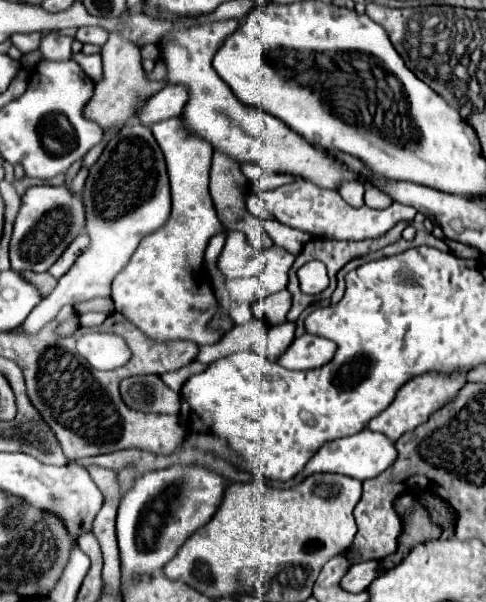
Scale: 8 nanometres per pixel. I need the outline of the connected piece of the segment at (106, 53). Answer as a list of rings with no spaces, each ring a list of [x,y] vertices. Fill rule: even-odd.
[[[112,32],[108,42],[102,46],[102,62],[104,62],[104,78],[96,82],[94,86],[94,96],[86,104],[84,114],[98,122],[104,130],[116,126],[122,128],[126,120],[132,118],[134,108],[138,106],[140,100],[154,96],[154,92],[160,92],[168,82],[150,82],[146,78],[146,72],[142,70],[140,64],[140,48],[136,44],[130,44],[128,40],[122,40],[118,32]]]

